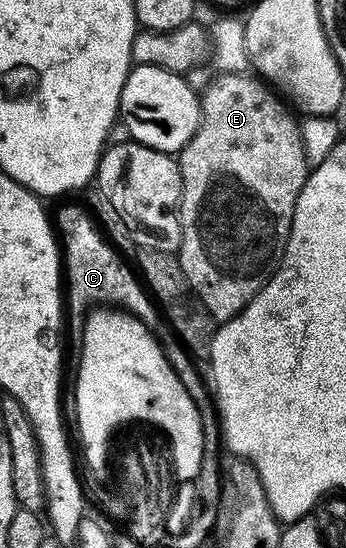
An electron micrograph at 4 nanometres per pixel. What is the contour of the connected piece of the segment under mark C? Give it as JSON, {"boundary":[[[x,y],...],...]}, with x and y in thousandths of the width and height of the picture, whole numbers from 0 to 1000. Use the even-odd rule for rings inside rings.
{"boundary":[[[185,374],[156,389],[156,411],[179,449],[179,491],[191,500],[194,569],[199,564],[220,589],[231,589],[269,560],[332,560],[387,573],[413,593],[451,597],[465,591],[457,558],[384,485],[358,478],[367,474],[295,423],[269,391],[246,376],[243,381],[231,374]]]}

